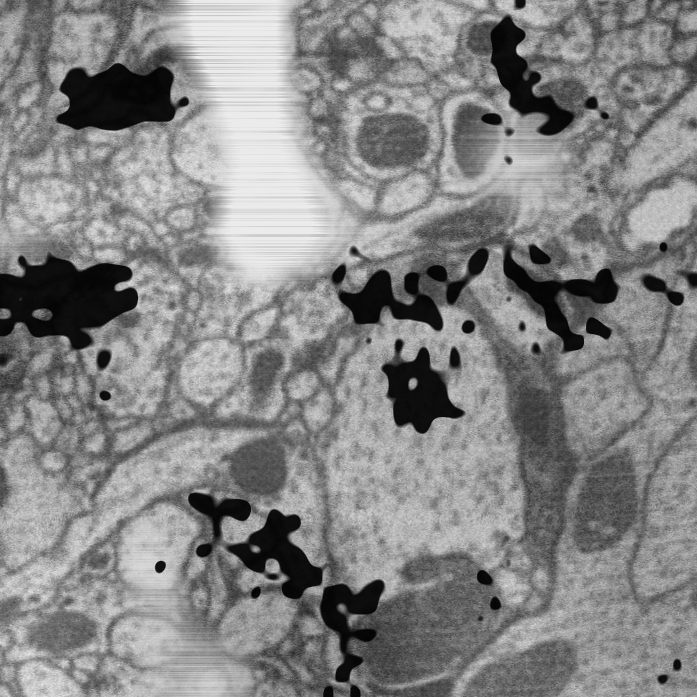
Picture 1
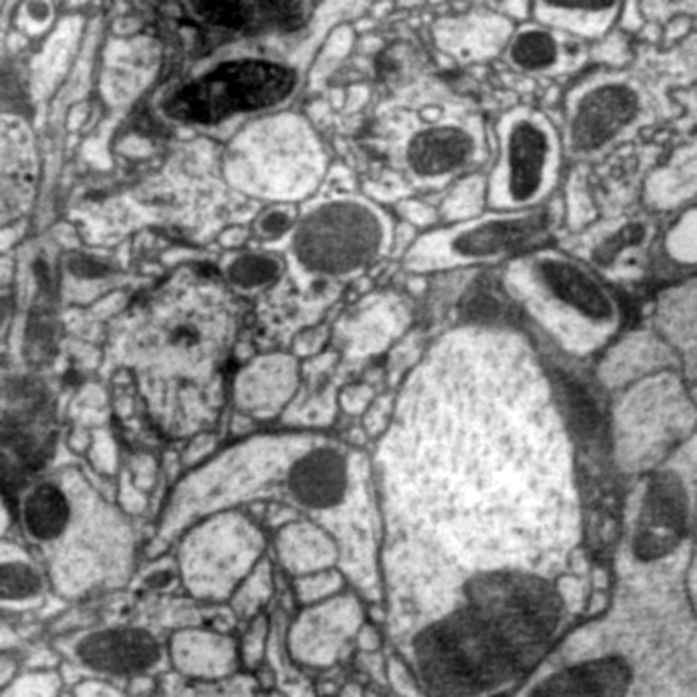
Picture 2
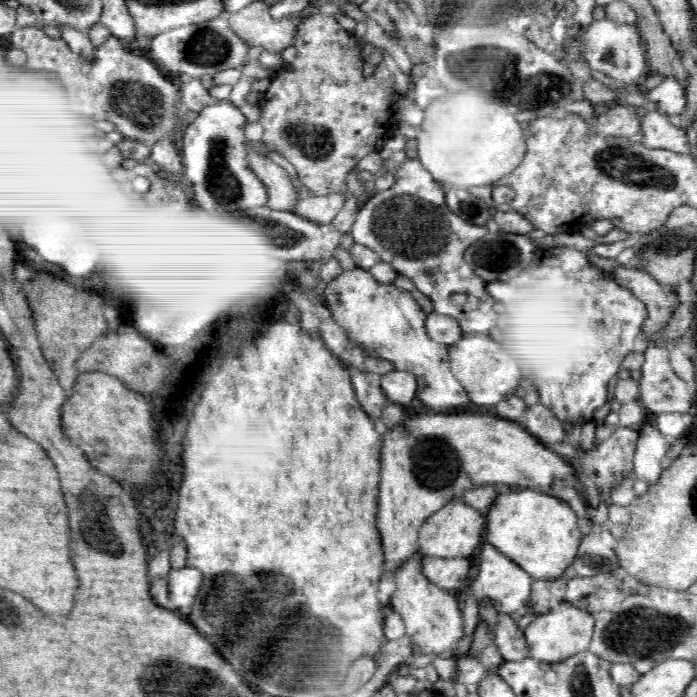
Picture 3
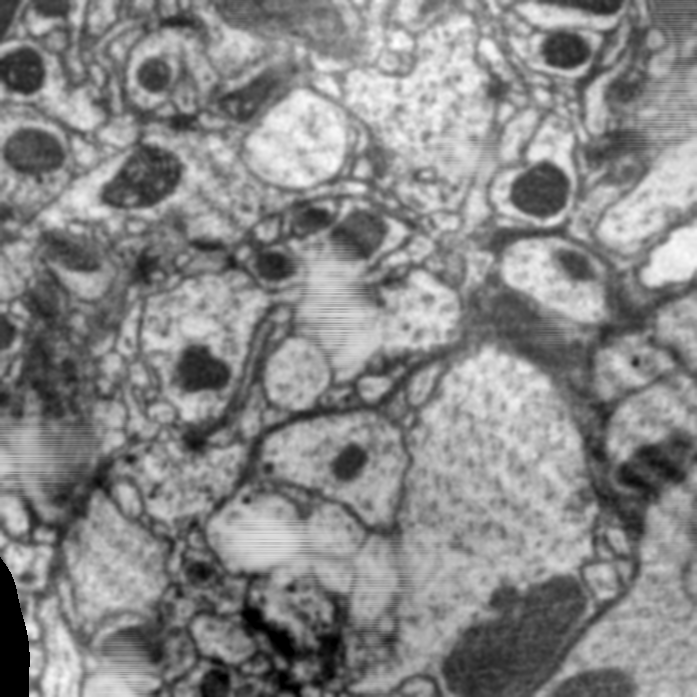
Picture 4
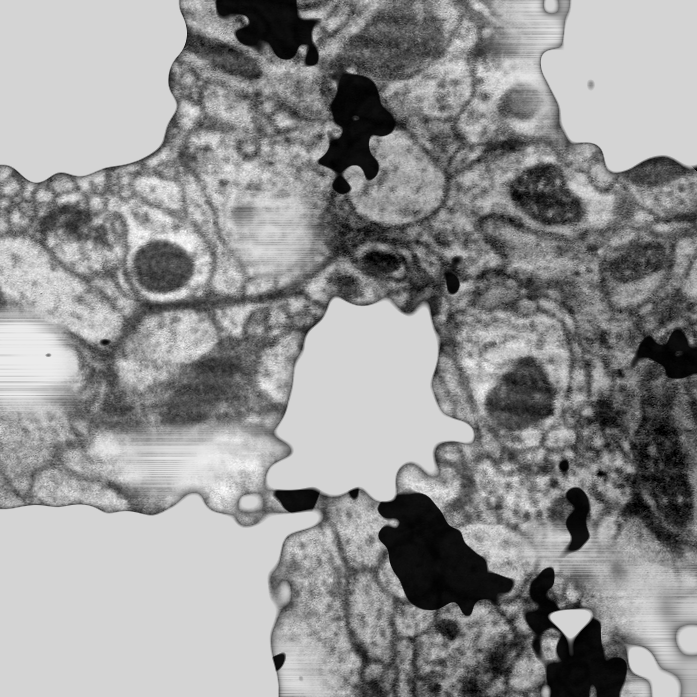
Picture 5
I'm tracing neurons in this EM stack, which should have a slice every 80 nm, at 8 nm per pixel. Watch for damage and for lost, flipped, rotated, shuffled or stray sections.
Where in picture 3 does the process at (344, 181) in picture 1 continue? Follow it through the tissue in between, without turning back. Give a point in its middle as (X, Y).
(321, 210)

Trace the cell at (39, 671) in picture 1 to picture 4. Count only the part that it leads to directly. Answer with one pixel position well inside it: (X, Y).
(110, 691)

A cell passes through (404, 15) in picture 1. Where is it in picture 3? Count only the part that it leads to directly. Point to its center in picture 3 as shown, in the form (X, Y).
(253, 24)

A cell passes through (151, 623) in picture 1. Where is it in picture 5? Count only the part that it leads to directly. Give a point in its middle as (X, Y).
(537, 665)

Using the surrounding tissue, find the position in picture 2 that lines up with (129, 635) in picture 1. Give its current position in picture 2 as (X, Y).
(191, 652)

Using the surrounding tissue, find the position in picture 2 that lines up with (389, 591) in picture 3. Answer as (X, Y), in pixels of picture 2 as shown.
(368, 603)

